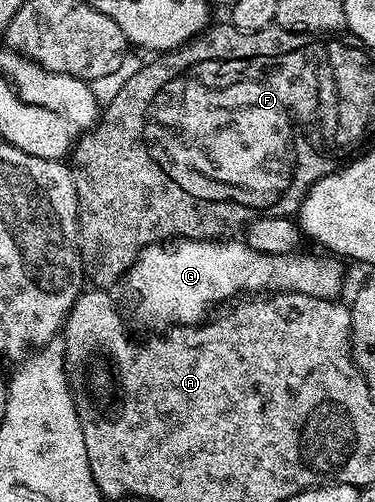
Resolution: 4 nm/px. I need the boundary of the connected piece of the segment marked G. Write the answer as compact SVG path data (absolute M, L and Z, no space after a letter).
M179 237L174 241L160 241L143 248L125 276L131 303L135 306L136 321L143 327L163 327L162 329L180 325L199 325L212 314L210 311L218 303L223 303L226 299L241 294L242 291L255 291L251 293L296 291L322 299L335 299L343 287L343 267L339 264L342 262L338 258L322 259L319 255L299 255L300 253L270 255L264 251L254 251L245 241L227 242L231 241Z

